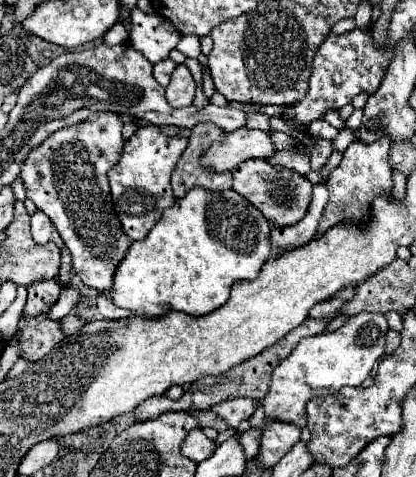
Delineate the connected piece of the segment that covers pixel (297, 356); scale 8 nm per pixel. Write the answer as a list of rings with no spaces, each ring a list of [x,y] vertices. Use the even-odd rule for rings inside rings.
[[[360,313],[350,317],[340,329],[306,337],[298,343],[294,353],[280,361],[272,373],[270,389],[262,399],[266,417],[276,421],[306,425],[306,403],[312,397],[324,397],[338,389],[352,385],[360,387],[372,373],[376,361],[386,353],[388,323],[382,313]]]

